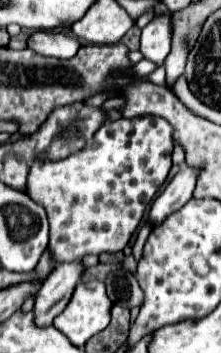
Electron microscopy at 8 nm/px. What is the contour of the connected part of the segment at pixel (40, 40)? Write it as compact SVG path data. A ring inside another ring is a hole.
M35 32L29 36L27 44L41 56L53 56L61 60L73 58L81 46L77 38L63 32Z

